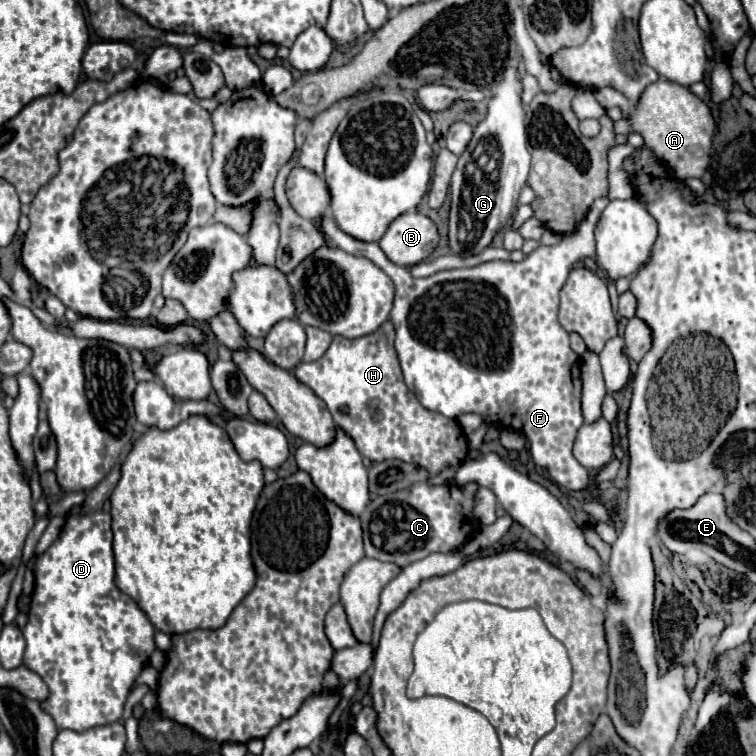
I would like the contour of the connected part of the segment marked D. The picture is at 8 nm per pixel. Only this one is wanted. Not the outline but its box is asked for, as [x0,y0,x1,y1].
[22,505,156,733]

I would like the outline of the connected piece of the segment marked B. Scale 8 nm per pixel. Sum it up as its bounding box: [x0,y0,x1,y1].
[380,211,438,267]

